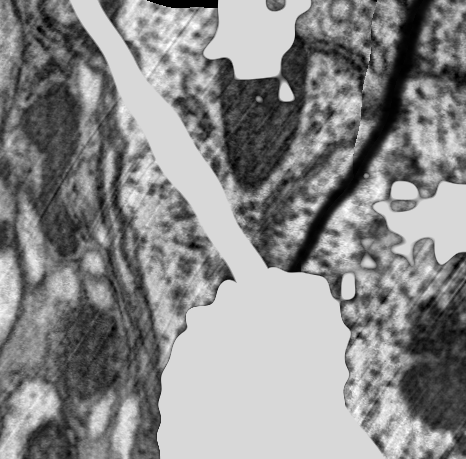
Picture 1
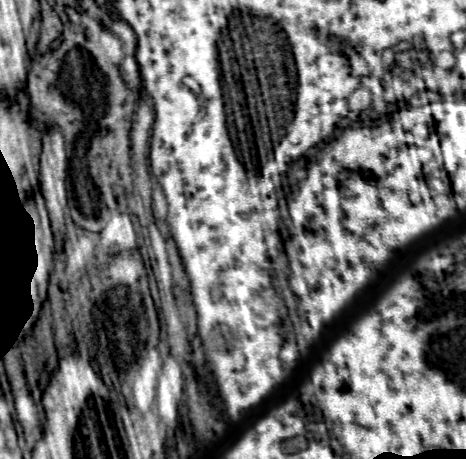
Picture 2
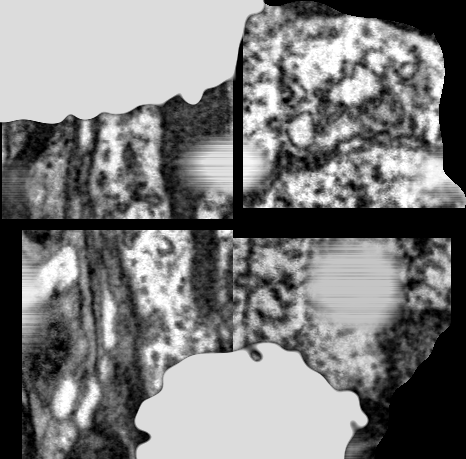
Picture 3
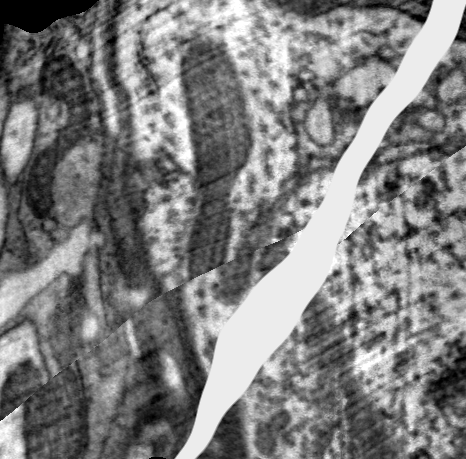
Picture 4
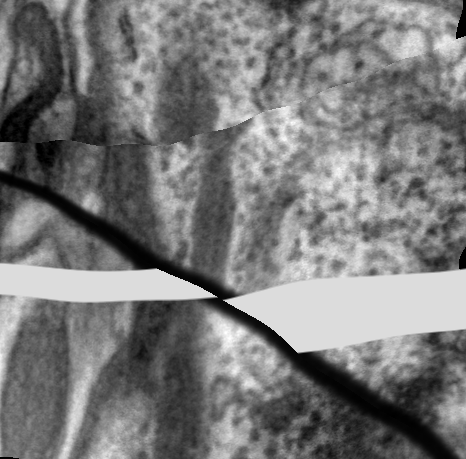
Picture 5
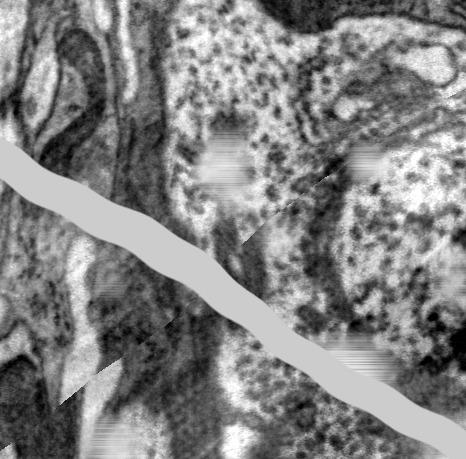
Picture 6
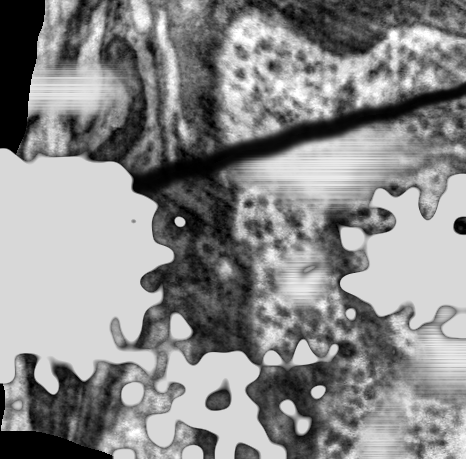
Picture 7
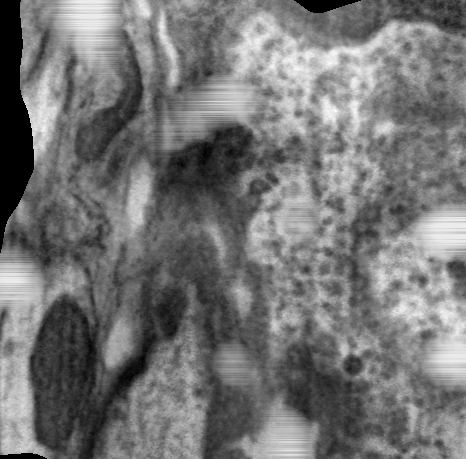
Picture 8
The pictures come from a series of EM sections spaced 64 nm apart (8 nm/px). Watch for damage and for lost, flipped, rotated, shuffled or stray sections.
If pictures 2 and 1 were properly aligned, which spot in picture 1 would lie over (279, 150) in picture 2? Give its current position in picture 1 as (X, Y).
(274, 180)

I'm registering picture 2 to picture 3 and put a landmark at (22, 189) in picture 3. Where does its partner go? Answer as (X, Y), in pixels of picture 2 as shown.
(89, 172)

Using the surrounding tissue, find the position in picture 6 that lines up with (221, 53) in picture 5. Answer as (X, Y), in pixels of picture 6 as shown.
(257, 68)

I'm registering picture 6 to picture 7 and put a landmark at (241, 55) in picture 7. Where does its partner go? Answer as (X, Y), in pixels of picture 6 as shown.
(199, 40)

